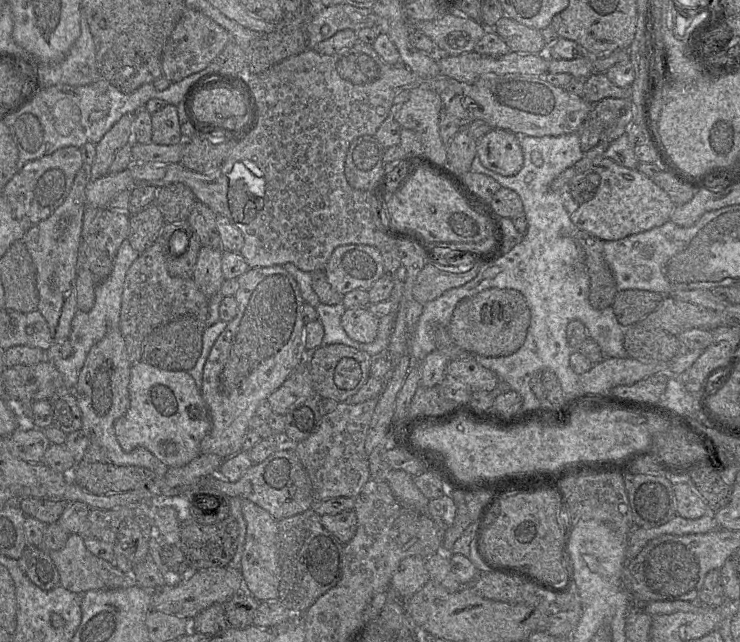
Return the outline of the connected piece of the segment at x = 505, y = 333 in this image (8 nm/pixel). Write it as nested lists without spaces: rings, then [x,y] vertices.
[[[490,288],[462,299],[455,307],[447,331],[465,351],[484,357],[509,356],[524,343],[530,324],[530,309],[524,296],[513,289]]]

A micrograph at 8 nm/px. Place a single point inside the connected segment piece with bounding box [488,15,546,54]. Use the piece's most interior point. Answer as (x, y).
(521, 39)

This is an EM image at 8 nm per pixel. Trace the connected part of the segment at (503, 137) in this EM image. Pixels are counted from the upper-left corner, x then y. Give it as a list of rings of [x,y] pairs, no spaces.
[[[491,129],[477,141],[481,164],[502,176],[515,176],[522,169],[524,155],[519,137],[502,129]]]

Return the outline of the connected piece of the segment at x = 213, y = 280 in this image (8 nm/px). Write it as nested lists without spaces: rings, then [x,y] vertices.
[[[202,246],[198,254],[192,279],[208,299],[220,291],[225,281],[222,272],[222,253],[221,249]]]

